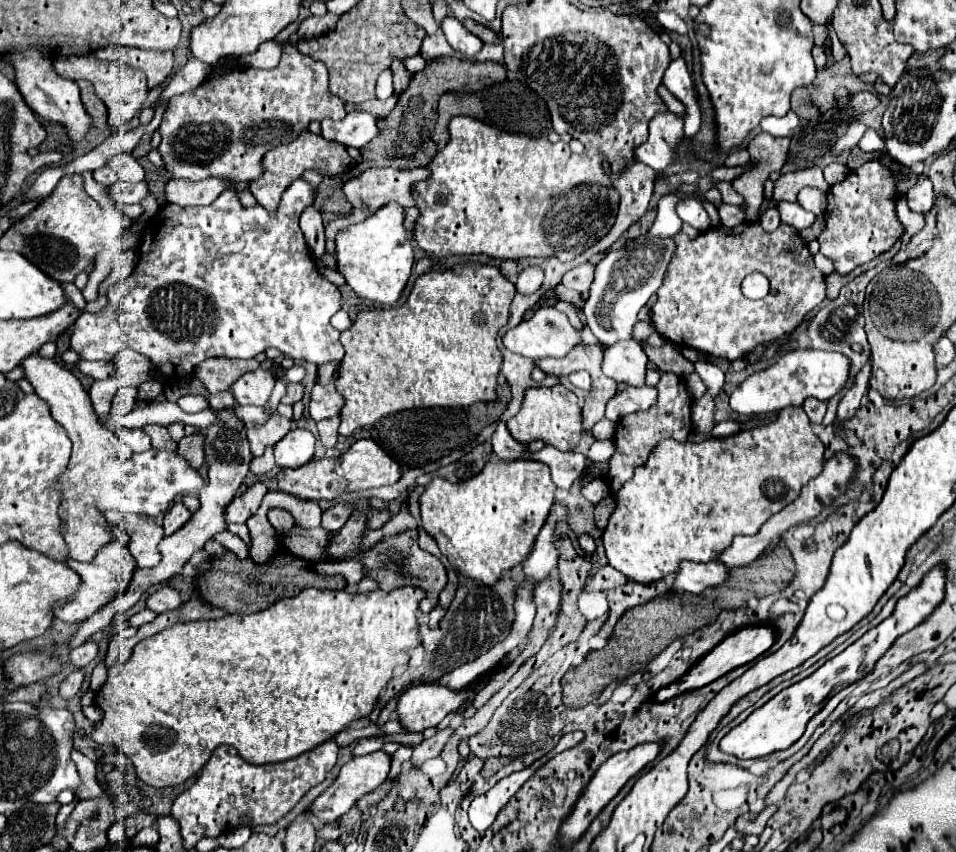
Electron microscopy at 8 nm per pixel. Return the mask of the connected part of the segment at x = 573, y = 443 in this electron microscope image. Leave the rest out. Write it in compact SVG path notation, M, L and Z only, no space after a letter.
M563 385L529 387L529 391L525 391L521 411L507 421L507 429L521 443L543 439L547 445L553 445L559 451L573 451L579 445L579 439L583 435L579 399L573 391L569 391Z

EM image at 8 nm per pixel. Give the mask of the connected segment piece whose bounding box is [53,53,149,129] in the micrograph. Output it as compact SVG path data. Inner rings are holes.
M93 53L89 55L69 55L69 57L59 57L53 61L53 67L59 75L63 75L65 79L89 79L95 87L95 93L103 99L103 103L107 105L109 111L109 125L119 129L125 123L129 123L135 113L143 107L147 95L149 95L149 85L147 85L147 77L141 69L133 69L121 63L109 63L109 61L101 61L97 59Z

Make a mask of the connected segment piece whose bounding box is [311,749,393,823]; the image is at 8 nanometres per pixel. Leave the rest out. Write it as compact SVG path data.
M383 749L363 755L363 757L351 757L343 767L339 777L333 781L333 785L329 785L311 805L311 813L315 813L323 823L333 823L335 819L339 819L341 815L345 815L363 795L375 791L379 785L383 785L389 777L391 771L391 755L385 753Z

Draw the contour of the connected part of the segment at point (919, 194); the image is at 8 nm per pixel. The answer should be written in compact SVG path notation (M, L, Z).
M919 175L917 183L907 191L907 203L909 203L909 209L915 211L915 213L925 213L933 207L933 187L931 187L931 181L925 177L925 175Z

